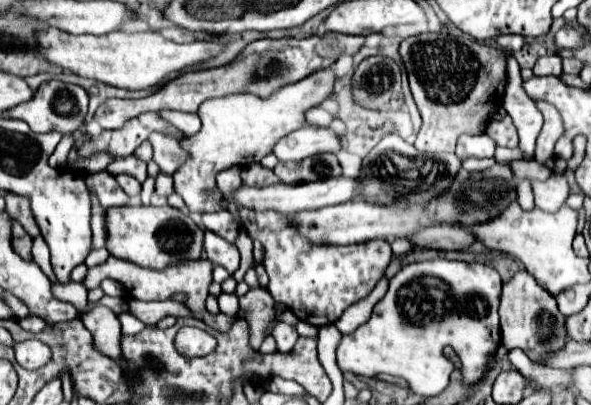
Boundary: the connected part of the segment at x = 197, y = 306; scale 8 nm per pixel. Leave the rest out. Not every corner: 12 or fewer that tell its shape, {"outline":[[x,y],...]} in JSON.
{"outline":[[109,256],[89,268],[83,286],[105,278],[137,300],[171,300],[217,332],[235,318],[205,310],[213,264],[181,260],[163,270]]}

